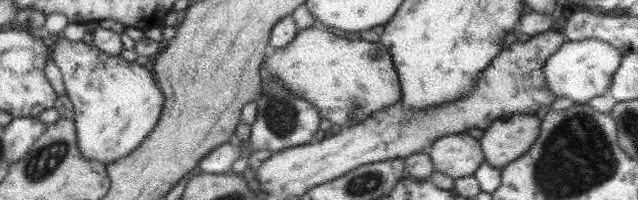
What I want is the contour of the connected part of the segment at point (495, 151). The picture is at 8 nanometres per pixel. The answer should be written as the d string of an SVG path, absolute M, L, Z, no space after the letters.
M511 114L497 118L479 138L485 161L500 169L522 156L539 136L536 114Z

